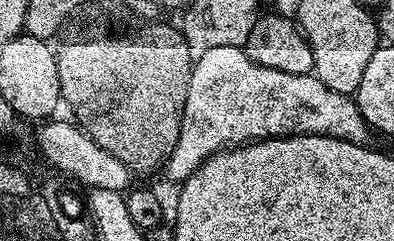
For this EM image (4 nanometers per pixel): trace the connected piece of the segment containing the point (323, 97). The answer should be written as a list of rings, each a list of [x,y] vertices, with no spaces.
[[[241,46],[209,48],[209,52],[194,59],[191,68],[189,96],[185,96],[185,112],[181,120],[181,136],[177,136],[177,148],[173,148],[165,163],[167,178],[174,184],[182,184],[186,178],[193,176],[193,172],[197,172],[197,168],[201,168],[205,160],[220,150],[246,146],[249,142],[263,142],[267,138],[288,138],[294,134],[344,138],[346,142],[363,144],[368,141],[369,127],[352,95],[325,88],[325,84],[321,84],[314,73],[290,74],[277,72],[277,68],[265,68],[249,60],[246,49]]]

